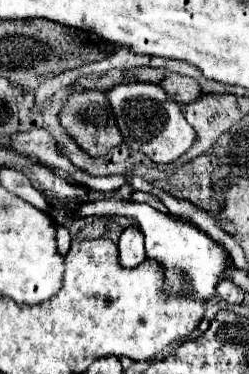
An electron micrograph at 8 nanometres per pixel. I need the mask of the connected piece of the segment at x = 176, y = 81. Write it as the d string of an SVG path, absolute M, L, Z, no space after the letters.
M168 73L160 85L164 87L164 91L170 95L170 99L174 99L180 105L192 103L194 99L200 97L200 87L194 79L178 75L178 73Z

